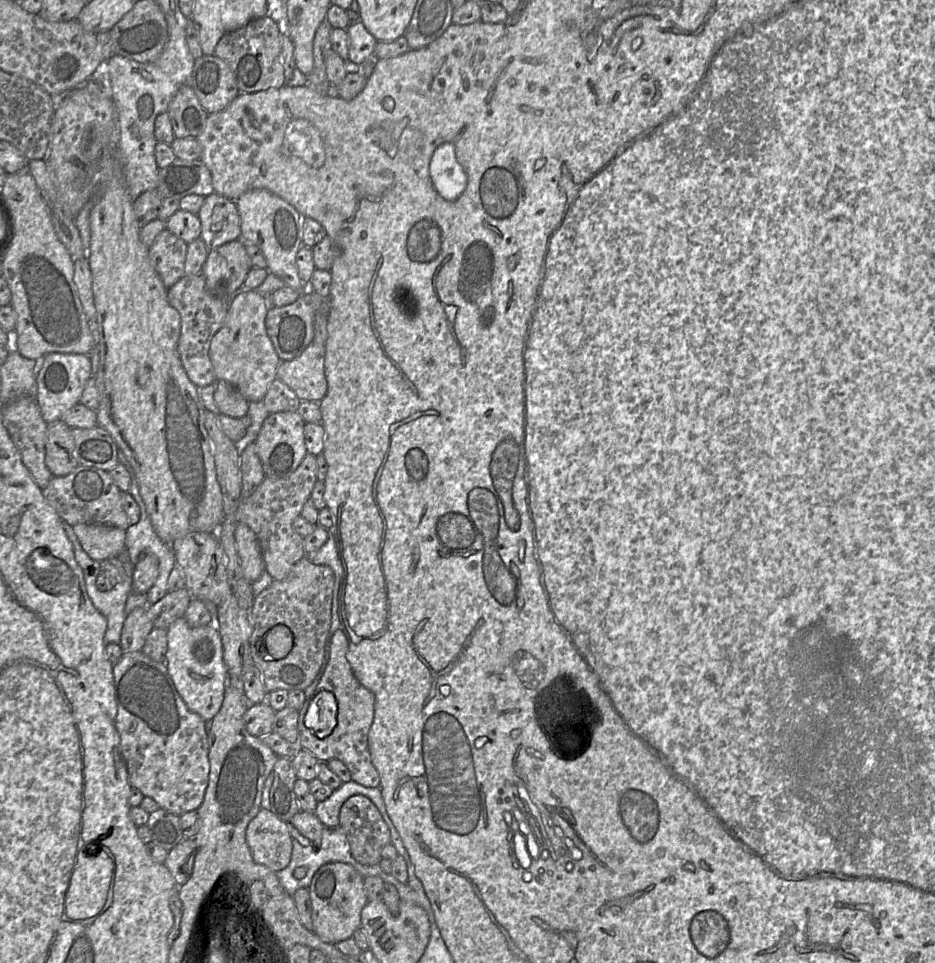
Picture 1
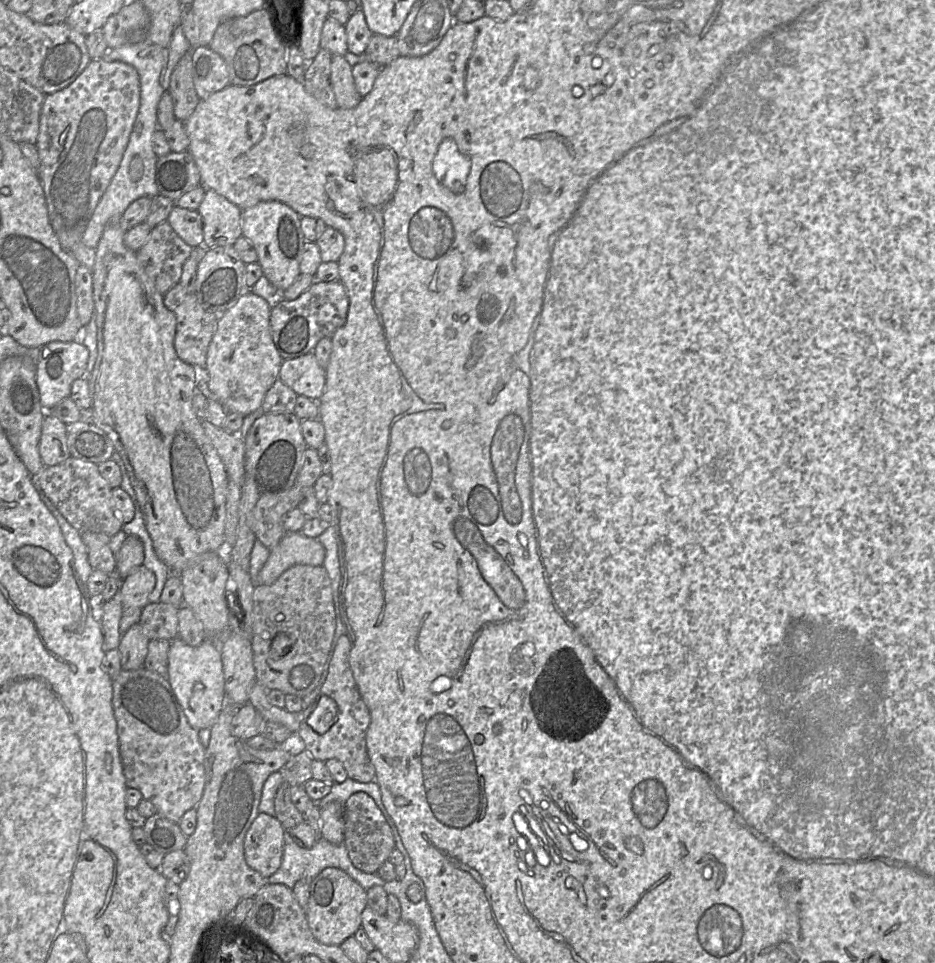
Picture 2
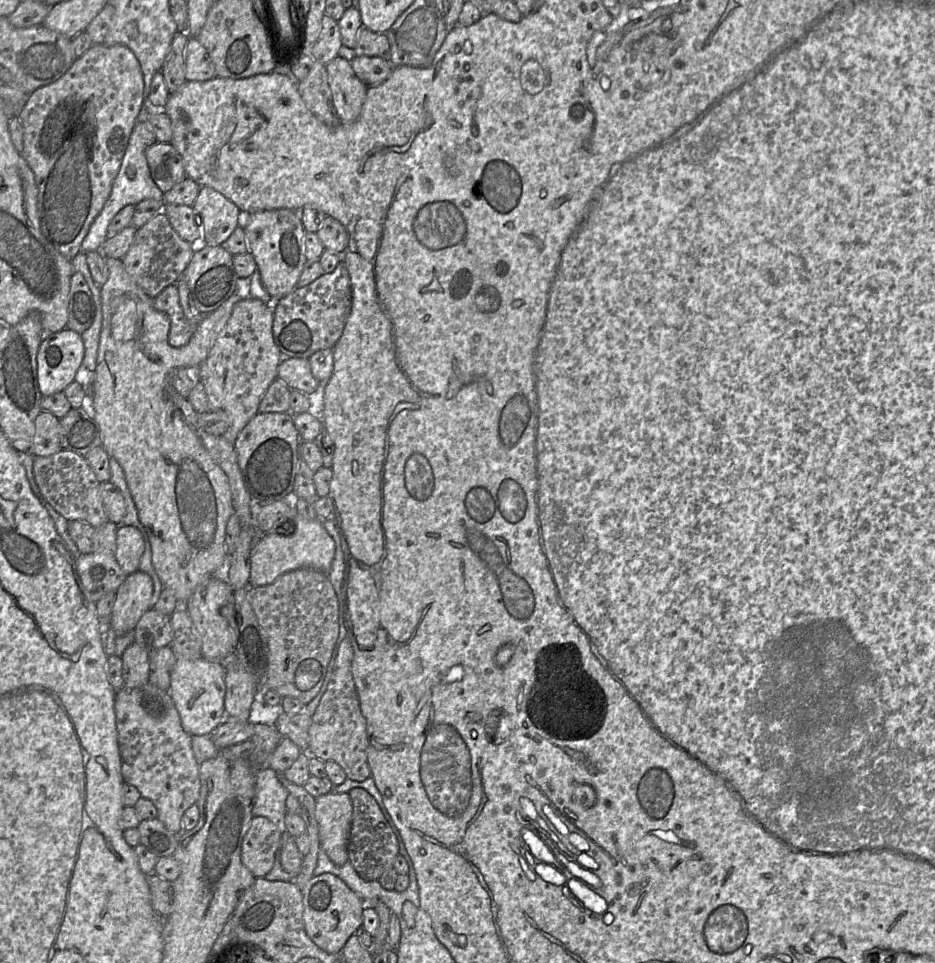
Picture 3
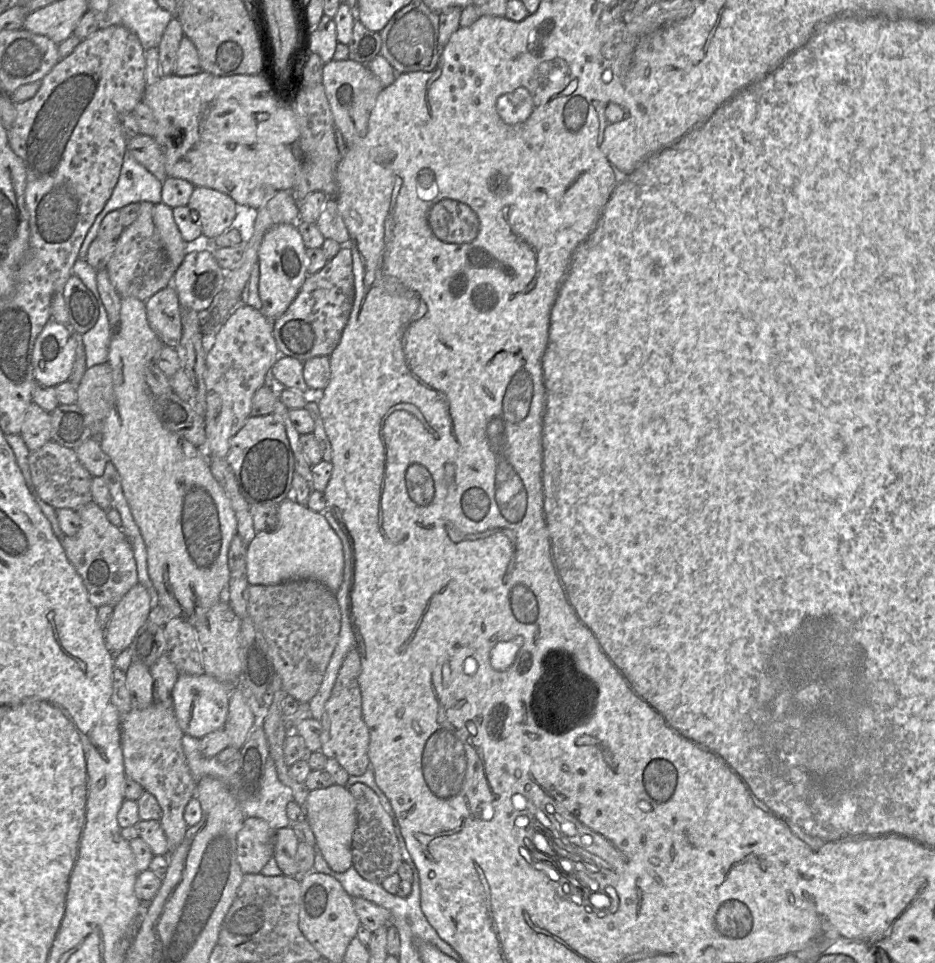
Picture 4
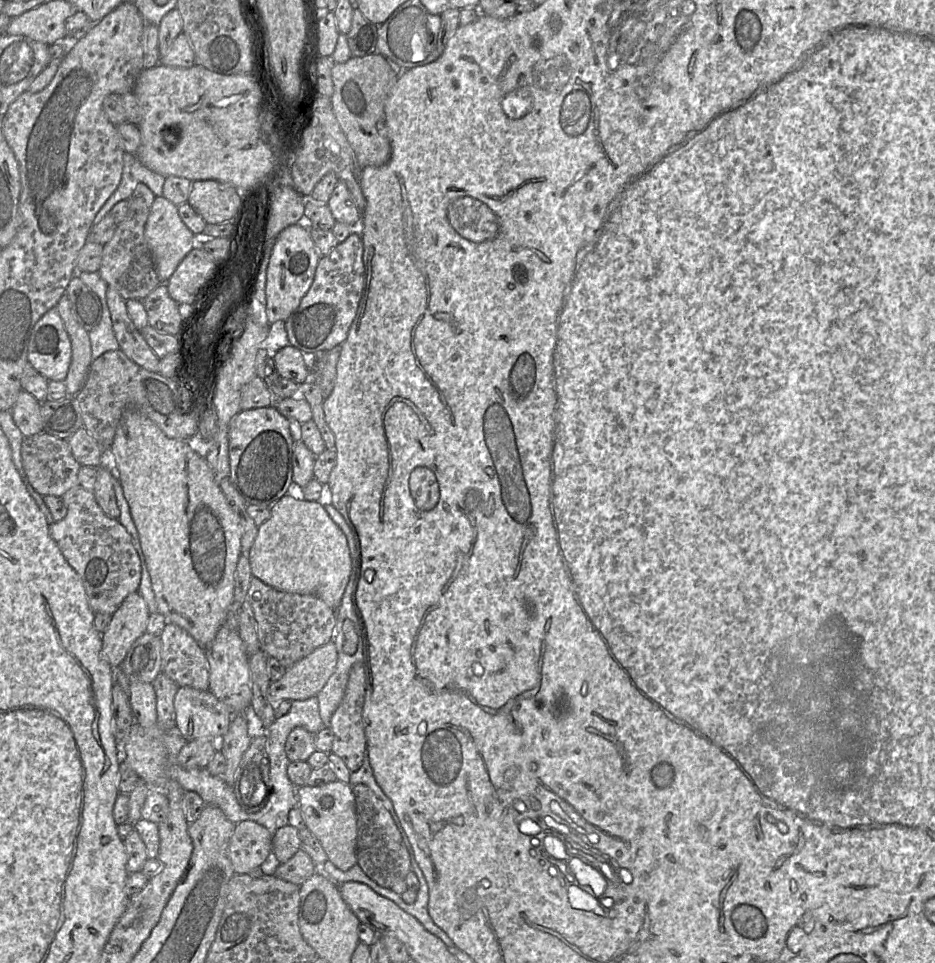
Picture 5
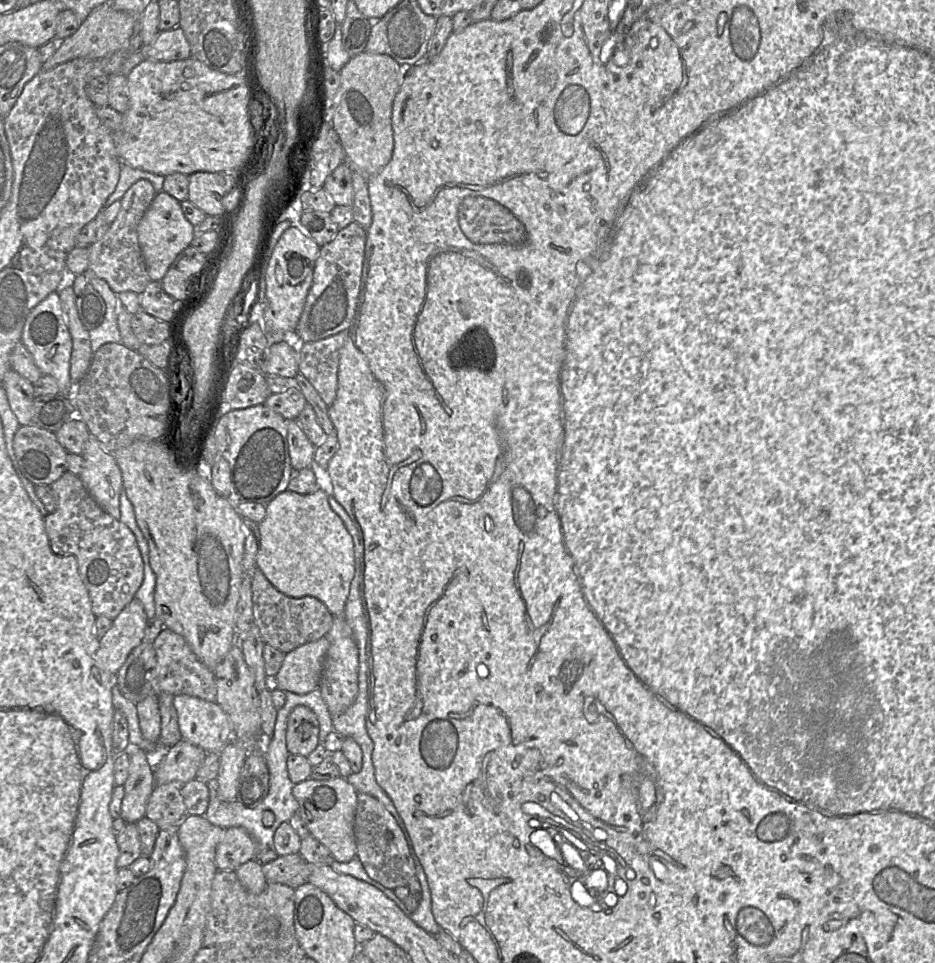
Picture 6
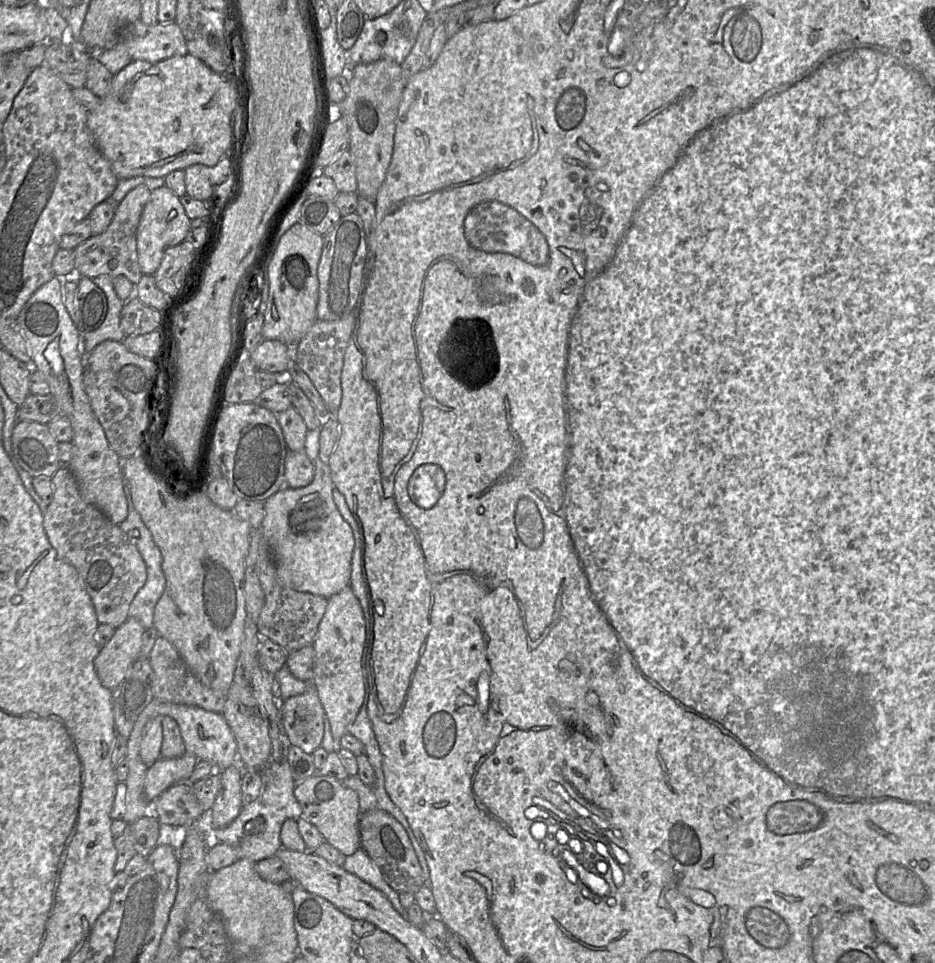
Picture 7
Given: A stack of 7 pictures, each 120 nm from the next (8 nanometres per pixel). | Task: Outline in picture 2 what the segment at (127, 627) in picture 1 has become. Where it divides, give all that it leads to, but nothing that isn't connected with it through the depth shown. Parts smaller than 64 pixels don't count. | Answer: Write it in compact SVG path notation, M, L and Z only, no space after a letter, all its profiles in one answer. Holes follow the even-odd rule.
M140 623L133 624L121 637L118 650L121 654L123 670L136 670L144 667L148 652L148 637Z

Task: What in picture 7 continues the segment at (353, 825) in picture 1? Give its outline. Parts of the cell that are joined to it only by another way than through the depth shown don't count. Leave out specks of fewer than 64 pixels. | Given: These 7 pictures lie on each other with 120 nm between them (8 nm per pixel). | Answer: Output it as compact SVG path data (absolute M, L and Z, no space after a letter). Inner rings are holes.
M369 810L360 815L359 835L361 848L377 865L384 880L397 893L416 893L427 886L422 868L403 826L384 810Z

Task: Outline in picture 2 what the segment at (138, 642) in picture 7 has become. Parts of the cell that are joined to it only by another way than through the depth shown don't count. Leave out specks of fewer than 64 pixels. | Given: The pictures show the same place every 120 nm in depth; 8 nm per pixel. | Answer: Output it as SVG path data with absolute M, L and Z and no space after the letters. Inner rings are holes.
M140 565L121 580L123 609L141 608L149 603L149 595L156 583L155 574L146 566Z

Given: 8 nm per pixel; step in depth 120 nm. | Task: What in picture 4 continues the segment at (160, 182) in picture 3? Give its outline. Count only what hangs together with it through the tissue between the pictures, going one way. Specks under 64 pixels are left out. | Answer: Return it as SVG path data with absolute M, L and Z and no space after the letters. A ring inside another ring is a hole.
M139 134L129 138L127 150L159 181L164 182L167 179L163 152L153 137Z

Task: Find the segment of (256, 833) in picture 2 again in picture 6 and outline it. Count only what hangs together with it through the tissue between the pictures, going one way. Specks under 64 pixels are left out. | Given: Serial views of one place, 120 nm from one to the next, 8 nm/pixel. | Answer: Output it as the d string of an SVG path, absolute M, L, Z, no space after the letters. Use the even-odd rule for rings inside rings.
M241 827L228 828L216 848L216 867L218 871L235 871L242 864L255 859L257 846Z

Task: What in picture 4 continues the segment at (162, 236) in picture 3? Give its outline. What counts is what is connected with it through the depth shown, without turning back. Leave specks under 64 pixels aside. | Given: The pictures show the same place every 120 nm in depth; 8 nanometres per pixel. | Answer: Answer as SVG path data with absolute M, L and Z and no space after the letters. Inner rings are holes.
M141 202L137 219L123 230L106 270L110 282L121 297L134 297L146 302L160 290L172 286L176 270L168 258L153 222L154 204Z

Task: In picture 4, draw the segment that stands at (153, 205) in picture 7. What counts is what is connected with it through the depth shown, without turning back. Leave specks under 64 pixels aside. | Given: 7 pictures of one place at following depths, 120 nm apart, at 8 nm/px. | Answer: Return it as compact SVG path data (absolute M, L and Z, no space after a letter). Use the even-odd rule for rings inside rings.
M163 202L156 204L153 222L168 258L178 268L187 254L187 242L175 223L173 209Z

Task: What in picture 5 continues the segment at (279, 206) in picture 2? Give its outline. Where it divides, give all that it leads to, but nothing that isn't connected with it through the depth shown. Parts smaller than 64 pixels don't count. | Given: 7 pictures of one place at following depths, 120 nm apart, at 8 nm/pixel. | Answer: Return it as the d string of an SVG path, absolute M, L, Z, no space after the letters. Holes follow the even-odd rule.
M297 223L283 229L271 250L266 271L266 317L269 324L285 322L297 309L309 290L315 275L320 255L312 241L306 223Z

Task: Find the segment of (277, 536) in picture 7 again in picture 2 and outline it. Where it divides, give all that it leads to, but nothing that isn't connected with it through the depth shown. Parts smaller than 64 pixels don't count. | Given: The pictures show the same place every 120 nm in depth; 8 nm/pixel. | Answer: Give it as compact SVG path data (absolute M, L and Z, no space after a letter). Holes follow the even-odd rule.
M301 532L286 533L278 545L269 551L268 559L261 568L257 584L271 585L288 568L298 565L323 566L325 549L317 538L304 536Z

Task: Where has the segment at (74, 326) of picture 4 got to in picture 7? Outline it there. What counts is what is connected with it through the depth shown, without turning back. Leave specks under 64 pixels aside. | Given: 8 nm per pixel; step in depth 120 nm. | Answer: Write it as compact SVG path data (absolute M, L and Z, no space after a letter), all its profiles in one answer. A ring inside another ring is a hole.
M86 276L79 279L76 299L78 301L77 329L86 333L97 329L107 314L107 299L104 292Z

